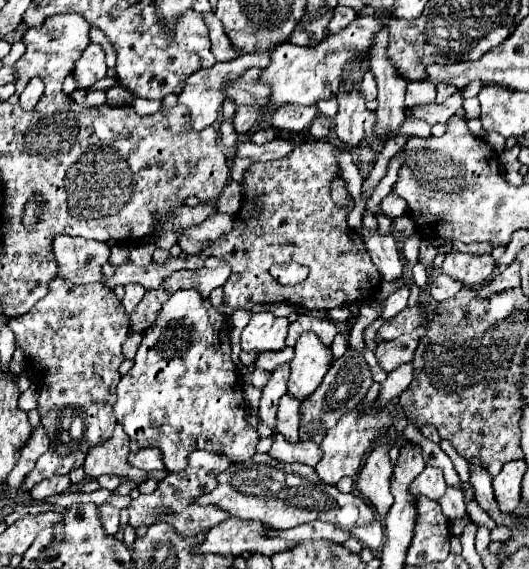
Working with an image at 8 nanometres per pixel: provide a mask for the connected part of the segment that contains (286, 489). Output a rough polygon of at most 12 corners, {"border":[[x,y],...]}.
{"border":[[267,454],[229,466],[197,498],[271,528],[375,520],[313,466]]}

